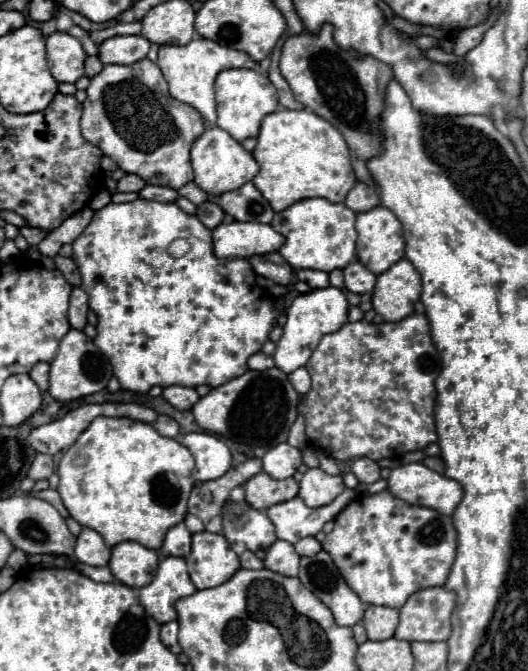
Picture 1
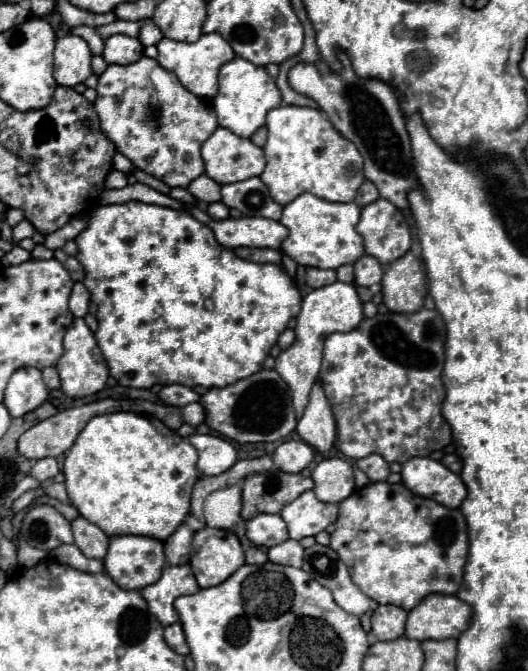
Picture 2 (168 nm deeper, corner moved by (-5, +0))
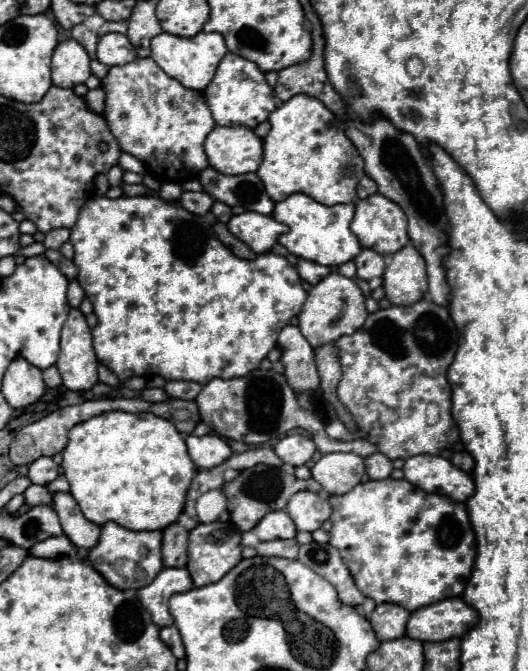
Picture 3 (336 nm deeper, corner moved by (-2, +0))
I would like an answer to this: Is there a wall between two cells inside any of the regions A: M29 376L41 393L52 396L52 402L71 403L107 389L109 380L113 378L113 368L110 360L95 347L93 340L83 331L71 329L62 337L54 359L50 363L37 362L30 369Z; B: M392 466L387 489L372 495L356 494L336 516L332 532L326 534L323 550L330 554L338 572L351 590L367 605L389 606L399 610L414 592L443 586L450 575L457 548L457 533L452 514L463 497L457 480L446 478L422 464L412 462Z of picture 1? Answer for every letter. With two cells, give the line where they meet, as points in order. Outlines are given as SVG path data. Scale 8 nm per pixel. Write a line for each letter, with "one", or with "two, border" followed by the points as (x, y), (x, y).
A: two, border (49, 363), (48, 378), (47, 393)
B: two, border (387, 488), (392, 495), (403, 499), (407, 503), (430, 507), (443, 515), (451, 517)

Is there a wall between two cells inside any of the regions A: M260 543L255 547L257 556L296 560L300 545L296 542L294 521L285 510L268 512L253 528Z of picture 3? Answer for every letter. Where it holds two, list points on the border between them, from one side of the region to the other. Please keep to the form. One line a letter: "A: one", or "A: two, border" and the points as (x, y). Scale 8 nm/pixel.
A: two, border (294, 538), (276, 538), (260, 541)

